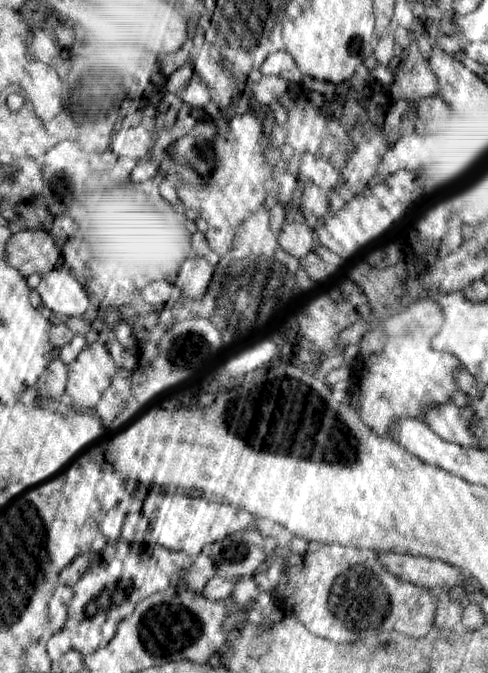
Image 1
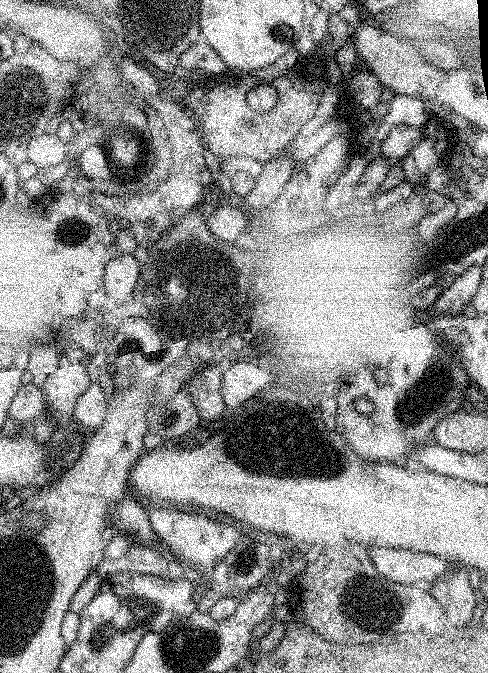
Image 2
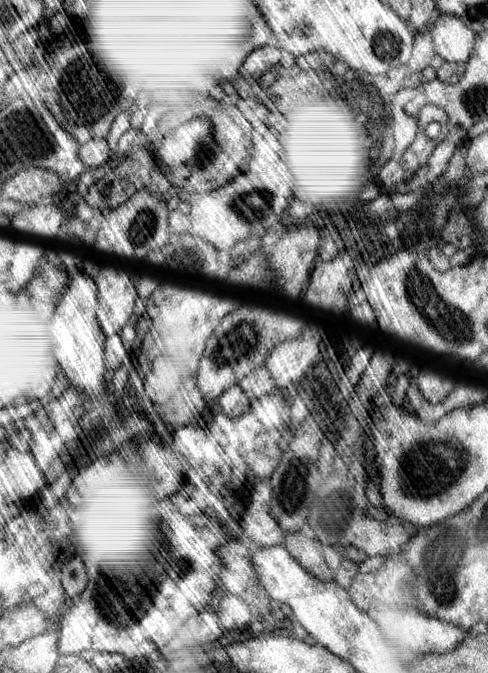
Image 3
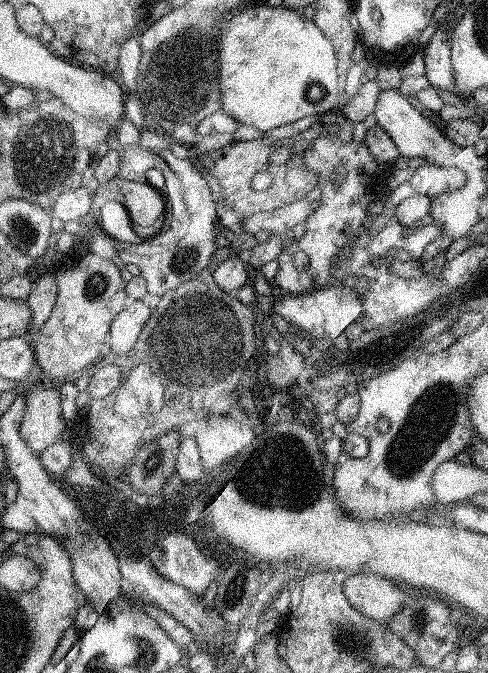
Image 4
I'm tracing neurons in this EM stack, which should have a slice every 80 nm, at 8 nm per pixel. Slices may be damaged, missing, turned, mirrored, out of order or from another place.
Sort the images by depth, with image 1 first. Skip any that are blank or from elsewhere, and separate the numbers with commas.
1, 2, 4, 3

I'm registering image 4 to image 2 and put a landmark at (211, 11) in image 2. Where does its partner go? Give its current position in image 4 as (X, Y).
(239, 79)

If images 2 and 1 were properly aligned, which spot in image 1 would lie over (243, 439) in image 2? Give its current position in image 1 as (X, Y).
(252, 412)

